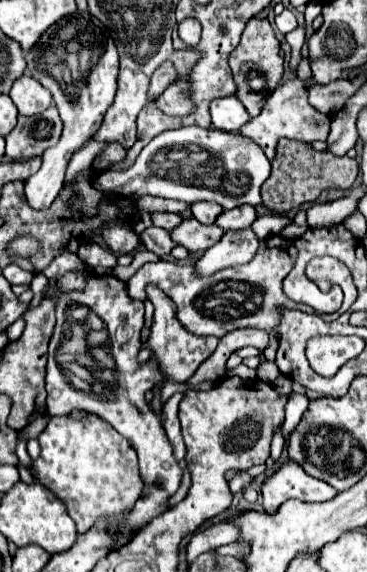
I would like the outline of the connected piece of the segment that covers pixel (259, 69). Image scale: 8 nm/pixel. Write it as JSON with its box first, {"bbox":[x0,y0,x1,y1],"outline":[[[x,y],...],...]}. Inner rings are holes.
{"bbox":[229,19,283,117],"outline":[[[251,19],[241,35],[241,43],[229,55],[229,67],[233,71],[233,79],[237,83],[237,97],[245,105],[251,117],[257,117],[265,105],[265,97],[279,85],[283,75],[283,59],[279,57],[279,41],[273,33],[273,27],[267,19]]]}

